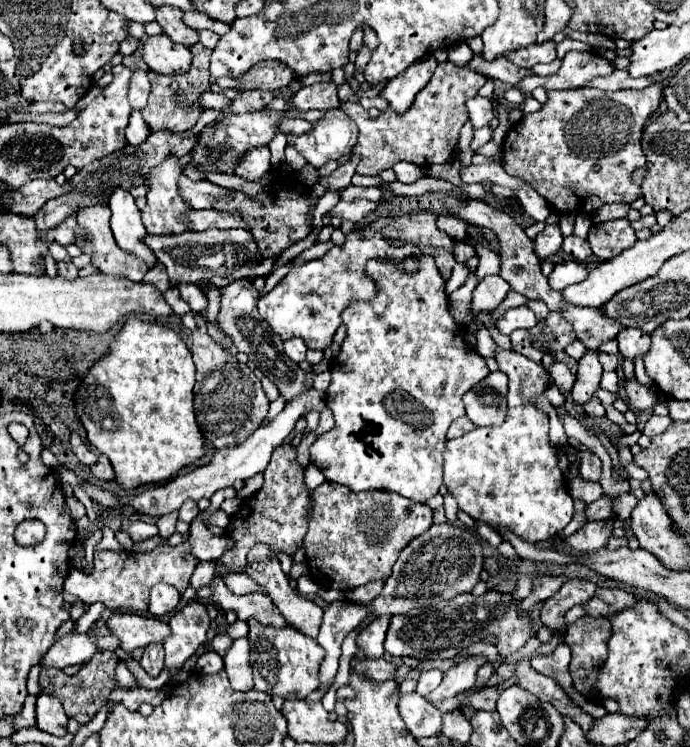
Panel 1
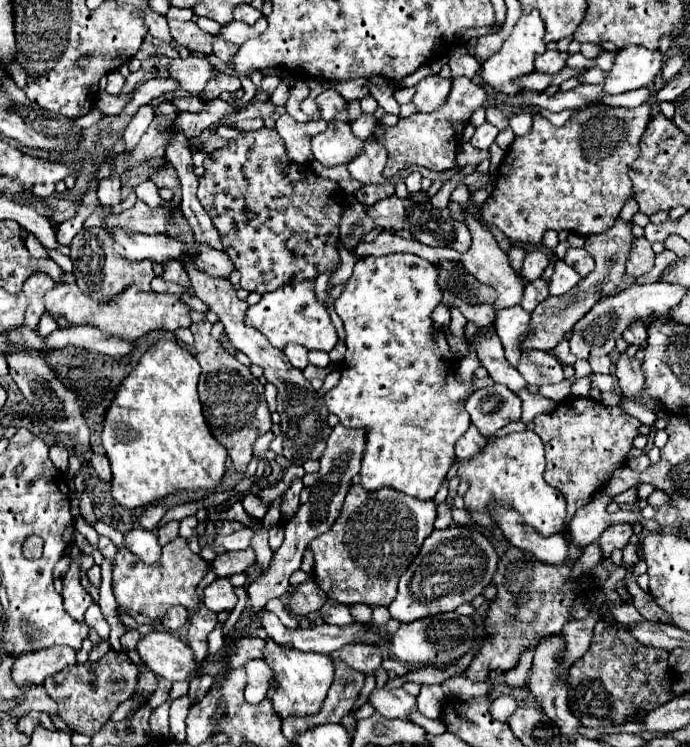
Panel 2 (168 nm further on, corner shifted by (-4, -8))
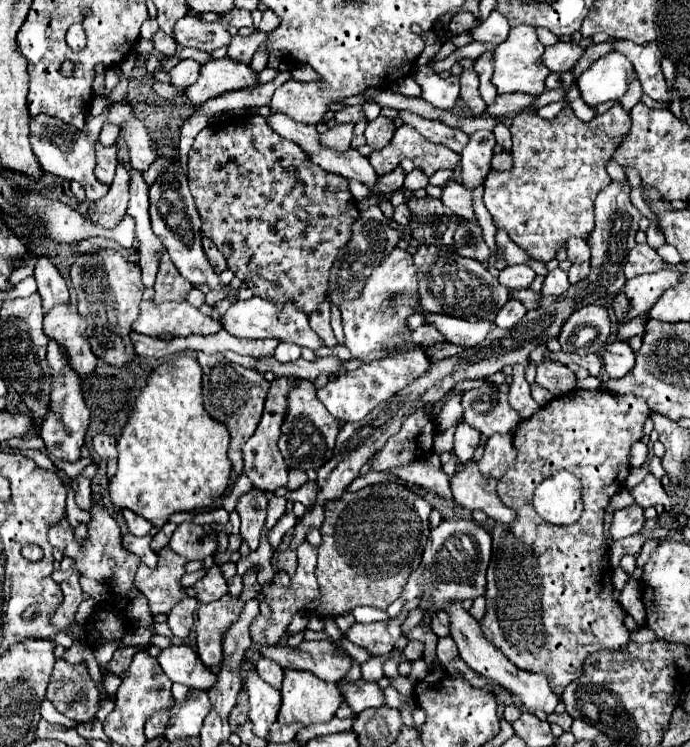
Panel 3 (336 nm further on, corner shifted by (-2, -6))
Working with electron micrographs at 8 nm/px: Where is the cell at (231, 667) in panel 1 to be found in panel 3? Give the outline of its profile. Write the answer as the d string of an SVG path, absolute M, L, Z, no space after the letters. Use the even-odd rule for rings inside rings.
M262 659L262 661L258 661L256 671L258 671L258 675L260 675L266 683L270 683L274 689L280 689L284 673L282 673L282 667L280 667L278 663L274 663L274 661L270 661L270 659Z

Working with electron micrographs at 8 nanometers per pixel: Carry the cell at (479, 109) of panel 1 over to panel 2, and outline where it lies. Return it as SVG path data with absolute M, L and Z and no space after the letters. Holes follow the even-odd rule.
M484 123L484 125L480 125L480 127L476 129L476 133L472 135L470 143L472 143L472 147L476 147L476 149L490 149L490 145L492 145L494 139L496 139L496 135L498 135L498 129L496 129L494 125L490 125L490 123Z

